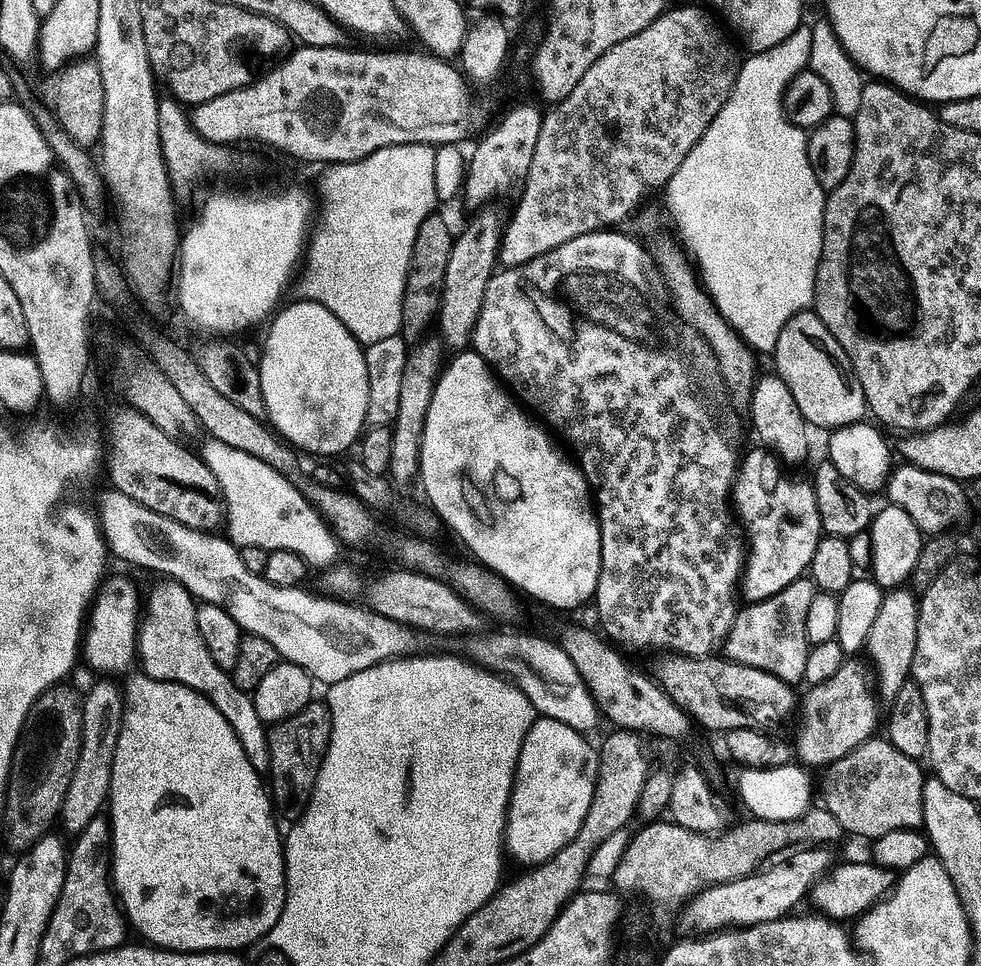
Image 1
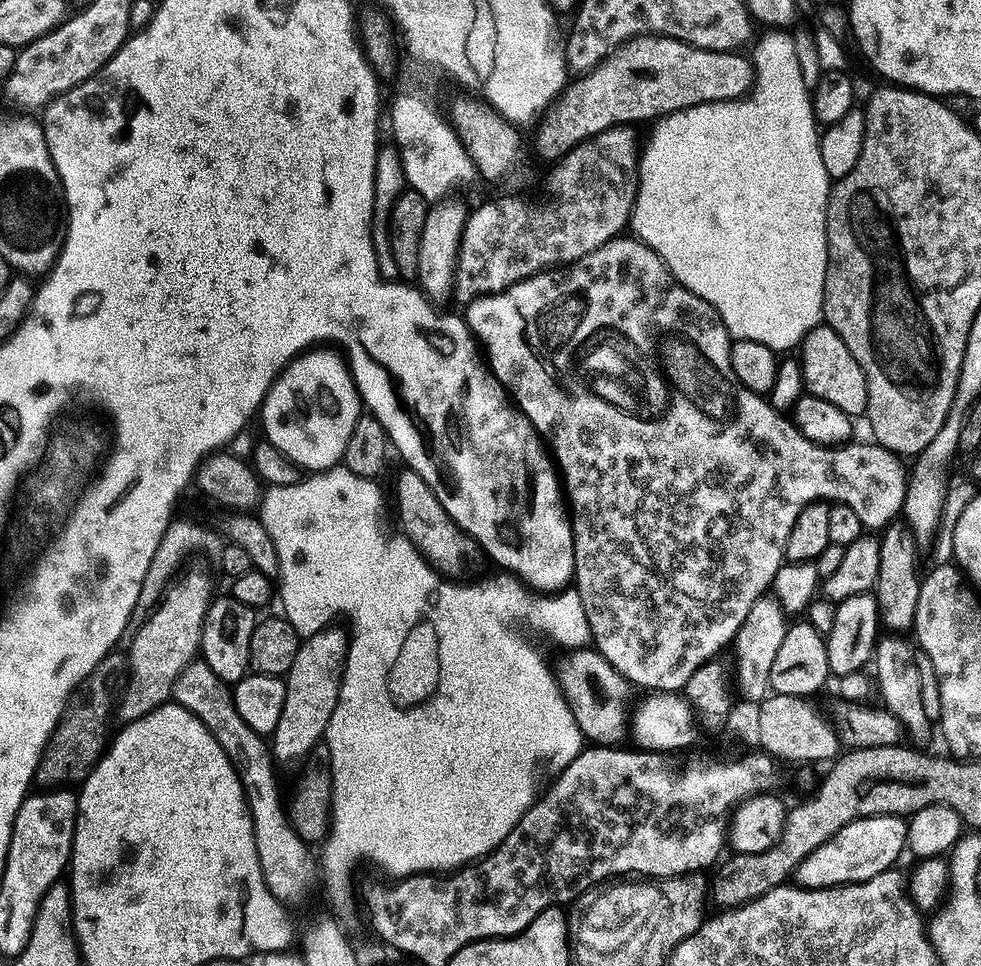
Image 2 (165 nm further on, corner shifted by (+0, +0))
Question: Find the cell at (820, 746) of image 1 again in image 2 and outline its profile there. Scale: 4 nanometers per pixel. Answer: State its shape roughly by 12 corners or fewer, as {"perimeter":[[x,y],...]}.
{"perimeter":[[896,521],[883,531],[874,595],[883,627],[915,627],[920,547]]}

